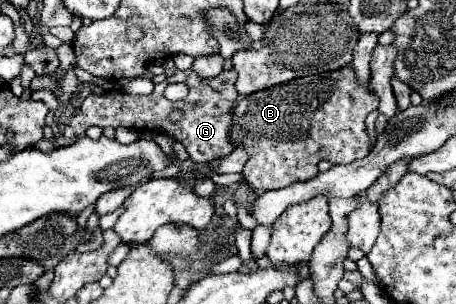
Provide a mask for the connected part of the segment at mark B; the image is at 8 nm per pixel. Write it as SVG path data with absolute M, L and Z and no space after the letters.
M352 67L340 69L336 73L298 77L288 83L264 89L260 93L240 97L232 119L232 143L244 145L250 153L250 159L242 171L244 179L248 181L248 185L252 185L256 193L266 193L272 189L282 189L282 187L300 183L300 181L310 181L312 177L318 175L318 163L322 159L328 159L338 165L364 159L366 155L370 155L374 147L366 133L364 119L374 109L378 109L376 93L368 89L360 89L360 85L356 85Z

